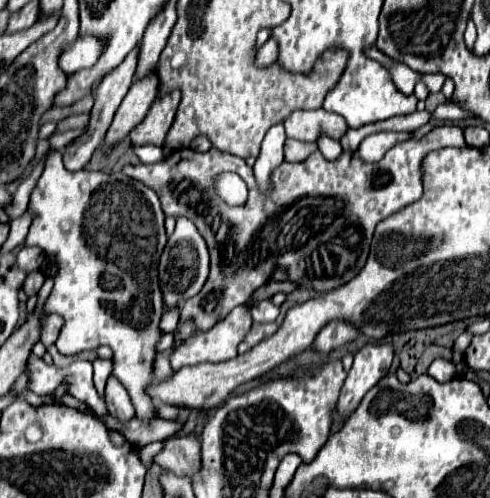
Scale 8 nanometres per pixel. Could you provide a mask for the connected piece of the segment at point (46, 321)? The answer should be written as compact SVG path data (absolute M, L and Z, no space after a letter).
M44 314L42 318L42 334L40 334L40 342L44 346L52 346L60 334L64 326L63 318L58 314Z

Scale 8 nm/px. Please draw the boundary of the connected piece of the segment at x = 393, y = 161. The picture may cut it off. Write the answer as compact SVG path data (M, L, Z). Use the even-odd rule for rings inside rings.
M440 126L418 140L398 142L384 154L384 158L378 164L366 164L358 152L342 152L336 160L328 162L320 154L320 150L316 150L304 162L298 162L298 164L282 162L272 172L272 190L266 196L256 188L256 178L252 168L242 158L234 158L232 154L226 154L218 148L212 148L206 154L184 148L184 150L172 152L172 156L166 162L162 160L148 166L146 164L124 166L124 174L128 174L132 180L142 182L144 186L152 188L158 194L162 212L166 216L192 218L192 222L200 230L210 250L210 276L204 288L200 290L200 294L190 298L190 302L182 304L180 322L178 322L178 328L174 330L172 348L178 348L194 332L210 330L216 322L224 320L232 312L232 308L246 306L252 300L254 290L264 286L276 268L284 266L290 272L292 282L296 282L300 288L310 288L318 292L330 292L346 284L348 280L352 280L366 264L370 240L372 240L376 224L382 222L392 212L398 212L404 206L416 202L422 196L420 162L430 150L444 148L444 146L464 146L462 130L456 126ZM222 172L236 172L246 182L248 200L244 206L230 208L214 192L214 180Z

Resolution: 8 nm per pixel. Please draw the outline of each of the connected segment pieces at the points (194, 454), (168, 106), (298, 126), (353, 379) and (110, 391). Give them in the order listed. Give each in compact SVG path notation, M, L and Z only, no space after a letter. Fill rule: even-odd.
M194 432L188 434L172 434L164 440L162 452L154 456L154 462L166 470L174 470L174 474L188 474L198 470L198 454L200 442Z
M172 90L154 100L146 118L130 132L130 140L134 144L154 144L164 146L166 134L174 122L176 108L180 104L180 90Z
M296 110L284 120L286 136L294 140L304 140L304 142L316 142L320 134L326 134L334 140L338 140L346 130L346 122L326 110Z
M366 344L354 356L354 364L348 372L348 378L342 386L338 400L340 414L352 414L358 408L364 394L388 374L392 358L394 358L392 344Z
M110 376L108 382L106 382L104 402L106 402L106 408L108 408L110 416L114 416L122 422L134 418L134 414L136 414L132 402L130 402L130 396L126 394L126 388L114 376Z

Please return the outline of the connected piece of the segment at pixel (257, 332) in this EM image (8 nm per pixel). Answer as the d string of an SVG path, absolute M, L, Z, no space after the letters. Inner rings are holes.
M254 322L252 328L250 328L250 332L246 334L246 338L240 342L240 346L238 346L238 354L244 354L246 350L250 350L252 346L256 346L256 344L262 342L264 338L272 336L276 330L278 330L278 324L276 324L276 322L266 322L266 324L258 324L258 322Z

